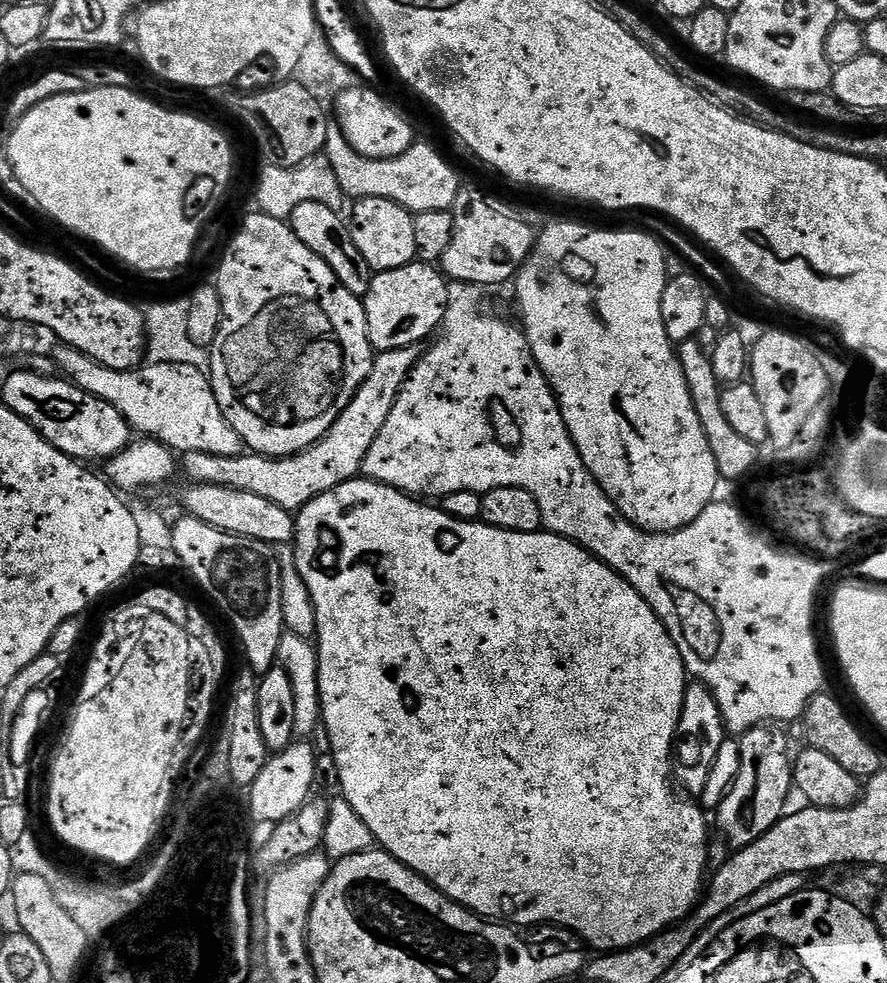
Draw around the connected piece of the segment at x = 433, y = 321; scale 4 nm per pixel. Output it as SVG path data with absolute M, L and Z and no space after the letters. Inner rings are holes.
M413 262L394 270L376 272L370 282L370 290L362 297L366 310L368 337L373 349L376 352L385 352L402 350L406 346L423 345L423 340L428 335L431 337L443 325L444 315L448 309L448 286L449 281L442 275L441 269L431 264Z

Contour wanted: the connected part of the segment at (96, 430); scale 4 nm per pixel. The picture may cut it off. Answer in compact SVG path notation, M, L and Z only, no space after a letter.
M29 370L21 371L14 373L5 382L2 402L62 454L81 462L107 462L133 439L134 432L126 418L110 402L84 392L70 379L57 378L55 375L43 376L42 373Z

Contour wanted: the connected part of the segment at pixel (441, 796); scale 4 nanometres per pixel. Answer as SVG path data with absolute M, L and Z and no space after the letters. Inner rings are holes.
M357 478L357 479L354 479L354 480L347 480L347 481L346 481L346 482L342 482L342 486L334 486L334 490L330 490L330 491L329 491L329 492L327 492L327 493L326 493L326 494L322 494L322 495L321 495L321 496L319 496L319 497L318 497L318 498L314 498L314 499L313 499L313 500L311 500L311 501L310 501L310 502L306 502L306 506L305 506L305 507L304 507L304 508L302 508L302 509L300 509L300 511L299 511L299 512L297 512L297 513L295 513L295 516L294 516L294 519L295 519L295 521L296 521L296 535L295 535L295 537L294 537L294 551L295 551L295 553L296 553L296 565L297 565L297 566L298 566L298 572L299 572L299 573L300 573L300 574L302 574L302 580L303 580L303 581L304 581L304 582L306 582L306 590L310 590L310 598L311 598L311 599L312 599L312 601L313 601L313 602L314 602L314 614L315 614L315 615L316 615L316 634L315 634L315 637L314 637L314 643L315 643L315 646L316 646L316 653L317 653L317 654L318 654L318 690L319 690L319 691L320 691L320 718L321 718L321 721L322 721L322 728L323 728L323 731L325 731L325 730L326 730L326 731L328 731L328 744L329 744L329 746L330 746L330 747L332 747L332 752L333 752L333 754L334 754L334 755L336 755L336 776L337 776L337 778L338 778L338 779L340 779L340 788L341 788L341 790L342 790L342 791L344 791L344 792L341 792L341 793L342 793L342 799L344 799L344 800L345 800L345 801L346 801L346 802L350 802L350 806L354 806L354 810L355 810L355 812L357 812L357 814L358 814L358 818L362 818L362 822L366 822L366 826L370 826L370 834L374 834L374 838L375 838L375 839L376 839L376 844L377 844L377 845L379 845L379 847L380 847L380 848L381 848L381 849L383 849L383 851L385 851L385 852L388 852L388 853L389 853L389 854L390 854L390 855L391 855L391 856L392 856L392 857L394 857L394 858L395 858L395 860L397 860L397 861L398 861L398 862L402 862L402 863L403 863L403 864L405 864L405 865L406 865L406 866L407 866L407 867L408 867L408 868L409 868L409 869L410 869L410 870L414 870L414 871L415 871L415 872L417 872L417 874L418 874L418 875L419 875L419 876L421 876L421 878L423 878L423 879L424 879L424 880L428 880L428 881L430 881L430 882L431 882L431 883L432 883L432 885L433 885L433 886L434 886L434 887L435 887L435 888L437 888L437 889L438 889L438 890L439 890L439 891L440 891L440 892L441 892L441 894L443 894L443 896L449 896L449 897L450 897L450 898L451 898L451 899L452 899L452 900L453 900L453 902L454 902L454 903L456 903L456 904L460 904L460 905L461 905L461 906L462 906L462 907L464 907L464 908L466 908L466 909L468 909L468 911L469 911L469 912L474 912L474 913L476 913L476 915L478 915L478 916L482 916L482 917L485 917L485 918L491 918L491 919L492 919L492 920L493 920L493 921L496 921L496 922L500 922L500 921L504 921L504 922L507 922L507 923L508 923L508 924L509 924L509 925L512 925L512 926L521 926L521 925L520 925L520 924L544 924L544 923L548 923L548 924L561 924L561 926L562 926L562 927L564 927L564 928L569 928L569 930L570 930L570 931L572 931L572 932L577 932L577 934L578 934L578 935L580 935L580 936L581 936L581 938L582 938L582 939L584 939L584 940L585 940L585 942L586 942L586 943L588 943L588 944L589 944L589 946L590 946L590 947L592 947L592 948L596 948L596 949L592 949L592 950L599 950L599 951L600 951L600 952L616 952L616 951L618 951L618 950L619 950L619 948L635 948L635 947L636 947L636 945L638 945L638 944L644 944L644 943L646 943L646 942L647 942L647 940L653 940L653 938L655 938L655 937L656 937L656 935L658 935L658 933L660 933L660 932L663 932L663 931L664 931L664 929L666 929L666 928L670 928L670 927L673 927L673 926L675 926L675 925L677 925L677 924L679 924L679 923L681 923L681 922L683 922L683 921L685 921L685 920L687 920L687 919L688 919L688 917L689 917L689 915L690 915L690 913L691 913L691 911L692 911L692 909L693 909L693 908L695 908L695 907L696 907L696 905L697 905L697 903L698 903L698 901L699 901L699 900L700 900L700 899L701 899L701 896L702 896L702 893L703 893L703 892L704 892L704 891L705 891L705 888L706 888L706 873L707 873L707 872L708 872L708 871L709 871L709 868L708 868L708 824L709 824L709 828L710 828L710 820L709 820L709 817L708 817L708 820L707 820L707 818L706 818L706 817L704 817L704 816L707 816L707 815L706 815L706 812L705 812L705 809L703 809L703 808L701 808L701 807L700 807L700 805L699 805L699 803L697 803L697 801L696 801L696 800L695 800L695 799L692 799L692 800L687 800L687 798L686 798L686 797L684 797L684 796L679 796L679 794L678 794L678 793L676 793L676 792L675 792L675 790L674 790L674 789L672 789L672 778L673 778L673 779L674 779L674 745L675 745L675 744L676 744L676 743L677 743L677 740L678 740L678 735L677 735L677 732L678 732L678 730L679 730L679 724L680 724L680 715L681 715L681 714L682 714L682 712L683 712L683 698L684 698L684 693L685 693L685 691L686 691L686 669L685 669L685 666L684 666L684 659L683 659L683 658L682 658L682 654L681 654L681 653L680 653L680 651L679 651L679 650L678 650L678 646L677 646L677 645L676 645L676 643L675 643L675 642L674 642L674 638L670 638L670 634L669 634L669 633L668 633L668 631L667 631L667 630L666 630L666 626L665 626L665 625L664 625L664 623L662 623L662 622L661 622L661 621L660 621L660 619L659 619L659 618L658 618L658 614L657 614L657 613L656 613L656 611L655 611L655 610L653 610L653 609L652 609L652 608L651 608L651 606L649 606L649 605L648 605L648 603L647 603L647 602L646 602L646 598L642 598L642 594L638 594L638 590L634 590L634 586L630 586L630 582L626 582L626 581L625 581L625 580L623 580L623 578L622 578L622 577L621 577L621 576L620 576L620 575L618 575L618 573L617 573L617 572L615 572L615 570L613 570L613 568L611 568L611 566L610 566L610 565L608 565L608 564L605 564L605 563L604 563L604 561L602 561L602 560L600 560L600 559L599 559L599 558L598 558L598 557L596 557L596 556L595 556L595 555L594 555L594 554L590 554L590 553L589 553L589 552L588 552L588 551L586 551L586 550L585 550L585 548L584 548L584 547L583 547L583 546L582 546L582 545L581 545L581 544L576 544L576 543L574 543L574 541L572 541L572 540L568 540L568 539L567 539L567 538L565 538L565 537L564 537L564 536L559 536L559 535L558 535L558 534L554 534L554 533L553 533L553 532L549 532L549 531L547 531L547 530L541 530L541 531L539 531L539 532L511 532L511 531L510 531L510 530L502 530L502 529L501 529L501 528L495 528L495 527L494 527L494 526L490 526L490 525L489 525L489 524L485 524L485 523L483 523L483 522L477 522L477 521L474 521L474 520L459 520L459 519L458 519L458 518L454 518L454 517L453 517L453 516L451 516L451 514L450 514L450 513L448 513L448 512L447 512L447 511L446 511L446 510L445 510L445 509L444 509L444 508L443 508L443 507L440 507L440 508L431 508L431 506L430 506L430 505L428 505L428 504L431 504L431 503L428 503L428 502L425 502L425 501L424 501L424 500L423 500L423 499L420 499L420 498L417 498L417 497L414 497L414 496L409 496L409 495L408 495L408 493L406 493L406 492L399 492L399 491L398 491L398 490L397 490L397 489L396 489L396 488L391 488L391 487L390 487L390 486L386 486L386 485L385 485L385 484L380 484L380 483L378 483L378 482L377 482L377 481L376 481L376 480L370 480L370 479L367 479L367 478Z

